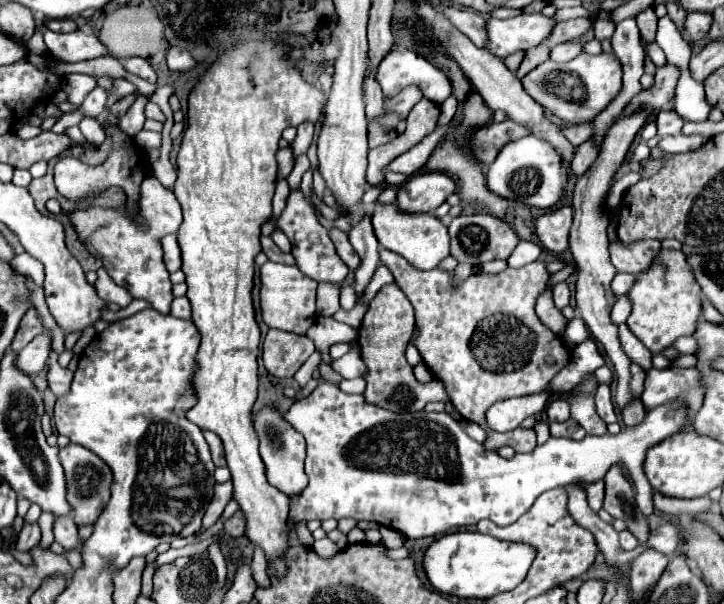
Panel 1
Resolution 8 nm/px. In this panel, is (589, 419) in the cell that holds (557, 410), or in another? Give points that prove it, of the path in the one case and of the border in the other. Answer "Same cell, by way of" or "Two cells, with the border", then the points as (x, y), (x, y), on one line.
Two cells, with the border (565, 399), (570, 404), (571, 407), (571, 418)

